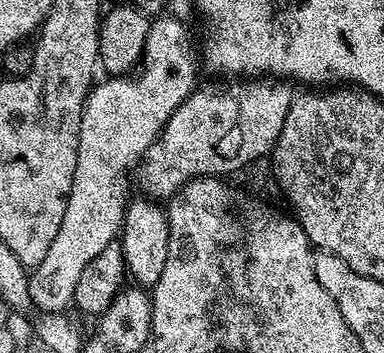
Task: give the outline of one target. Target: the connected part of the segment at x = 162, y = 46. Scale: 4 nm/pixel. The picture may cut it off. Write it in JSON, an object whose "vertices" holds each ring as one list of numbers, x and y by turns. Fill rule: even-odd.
{"vertices":[[153,18,138,74,135,77,105,78,105,83,97,82,89,91,78,137,78,165,74,169,66,213,58,237,54,237,50,249,46,249,46,257,31,268,28,276,30,297,37,312,64,313,69,310,82,269,86,269,102,249,117,242,121,234,129,172,156,144,160,130,174,109,197,90,198,59,192,56,192,39,184,27,187,26,182,19]]}

